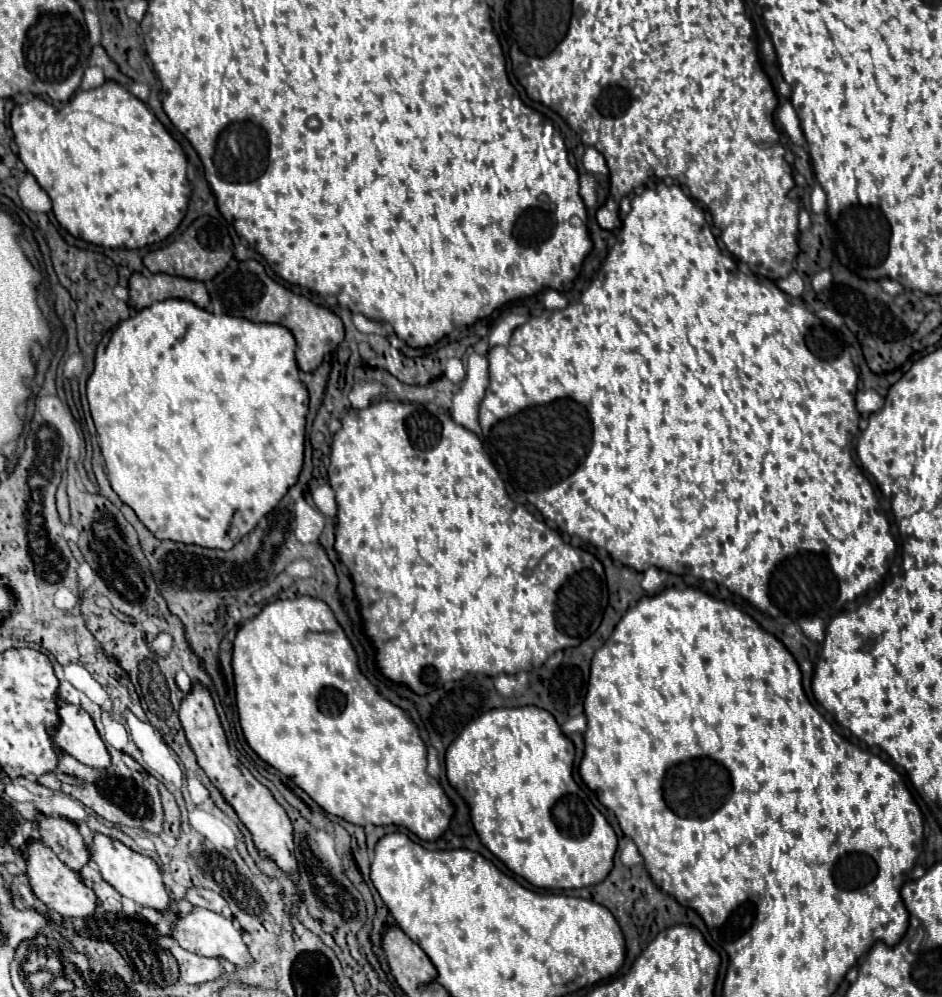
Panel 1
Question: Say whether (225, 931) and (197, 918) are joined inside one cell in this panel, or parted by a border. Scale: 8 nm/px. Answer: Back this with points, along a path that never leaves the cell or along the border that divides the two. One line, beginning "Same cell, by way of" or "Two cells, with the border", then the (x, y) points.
Same cell, by way of (211, 922)

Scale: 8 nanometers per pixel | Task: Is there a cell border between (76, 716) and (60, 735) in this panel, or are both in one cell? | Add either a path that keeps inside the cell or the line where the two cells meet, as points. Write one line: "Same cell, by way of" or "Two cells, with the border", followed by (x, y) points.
Same cell, by way of (75, 731)

